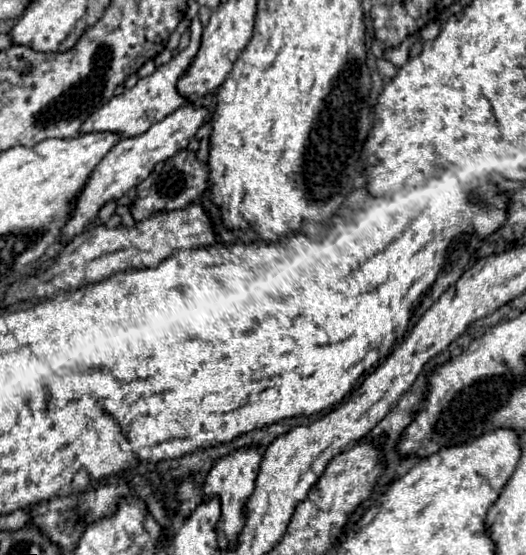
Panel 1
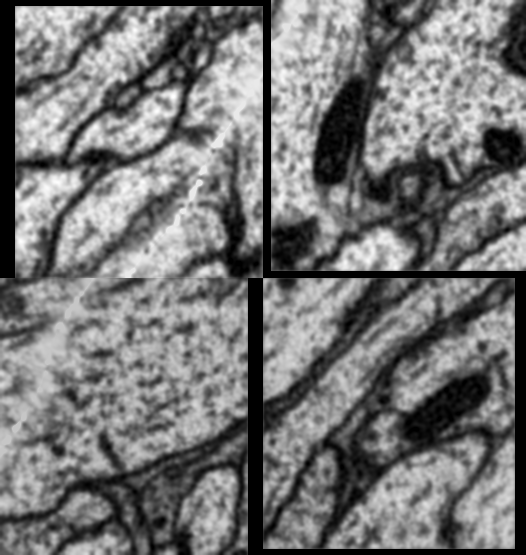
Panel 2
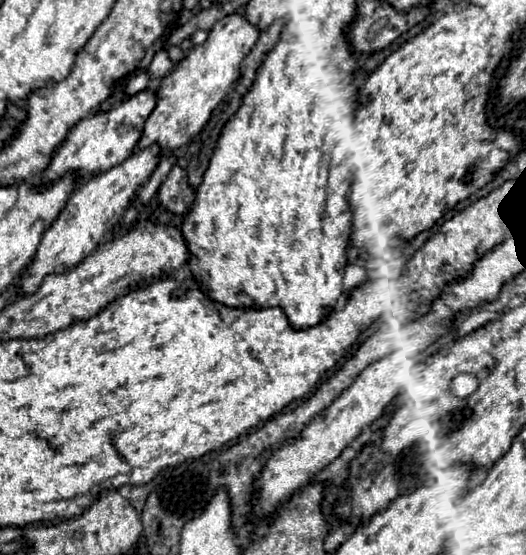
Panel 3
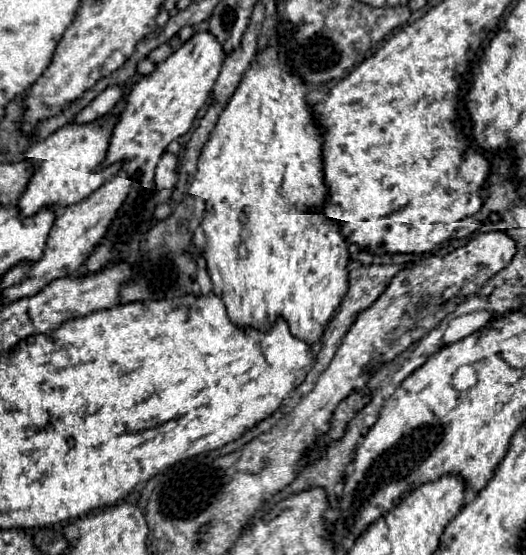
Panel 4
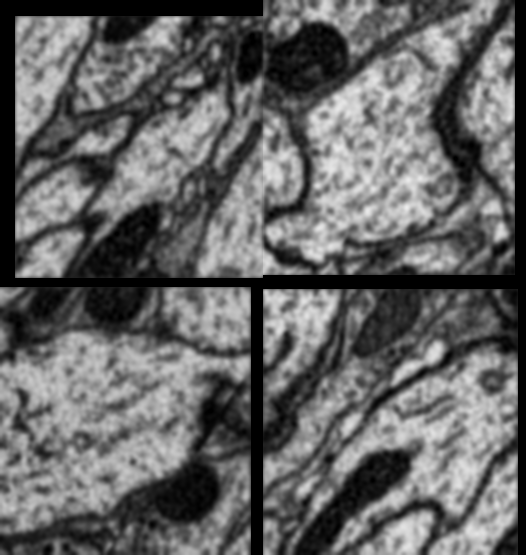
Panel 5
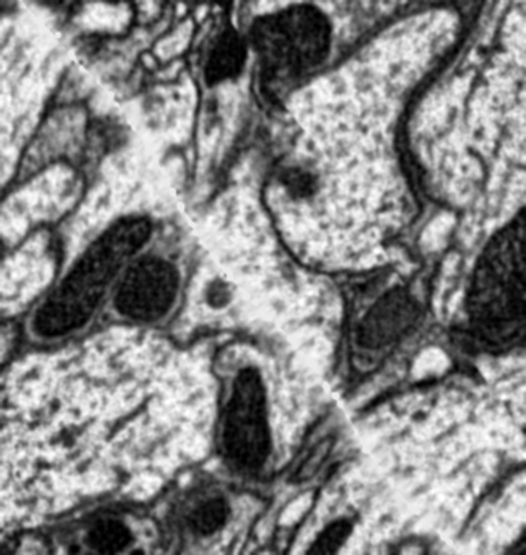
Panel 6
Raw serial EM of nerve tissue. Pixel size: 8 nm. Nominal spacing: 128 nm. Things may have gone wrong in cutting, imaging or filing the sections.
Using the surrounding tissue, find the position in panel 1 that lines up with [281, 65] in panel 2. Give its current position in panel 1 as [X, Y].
[265, 84]

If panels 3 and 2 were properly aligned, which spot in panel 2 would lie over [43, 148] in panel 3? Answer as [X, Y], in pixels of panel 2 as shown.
[35, 153]

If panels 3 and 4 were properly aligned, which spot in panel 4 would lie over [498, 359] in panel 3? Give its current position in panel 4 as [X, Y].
[498, 351]

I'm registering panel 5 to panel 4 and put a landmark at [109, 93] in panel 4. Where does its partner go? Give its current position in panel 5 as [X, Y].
[132, 117]

